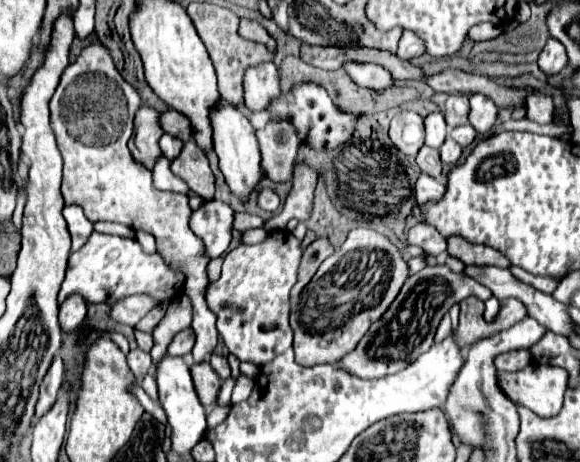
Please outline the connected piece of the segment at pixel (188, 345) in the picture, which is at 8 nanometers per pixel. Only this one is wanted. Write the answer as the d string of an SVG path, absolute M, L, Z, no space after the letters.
M185 328L181 330L179 334L175 334L175 338L171 340L169 348L167 348L167 354L173 354L173 356L187 356L193 348L193 342L195 342L195 336L193 336L193 330L191 328Z

